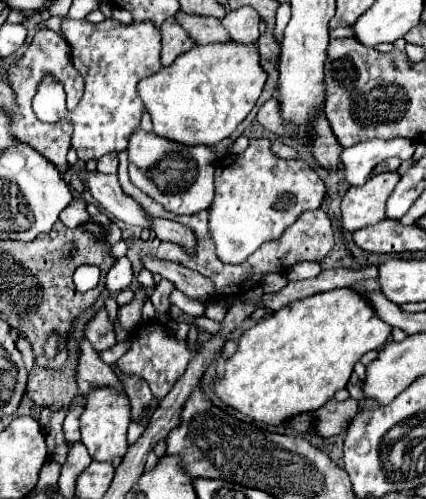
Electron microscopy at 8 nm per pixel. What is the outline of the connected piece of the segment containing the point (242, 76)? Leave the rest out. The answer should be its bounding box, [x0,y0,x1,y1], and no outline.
[139,43,267,147]

